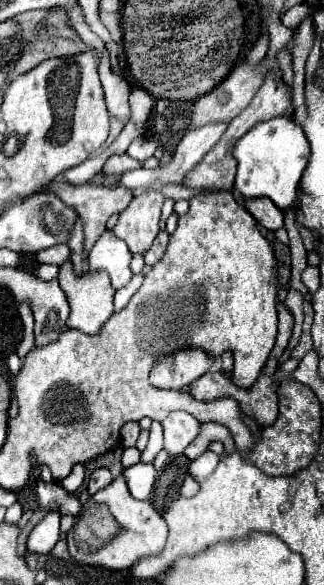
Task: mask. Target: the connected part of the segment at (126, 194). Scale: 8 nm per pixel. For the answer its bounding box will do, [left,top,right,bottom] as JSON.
[42,181,134,257]

